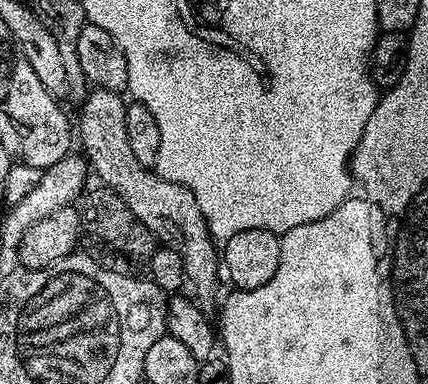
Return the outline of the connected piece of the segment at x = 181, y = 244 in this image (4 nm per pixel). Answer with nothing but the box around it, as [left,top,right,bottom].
[78,87,222,313]

